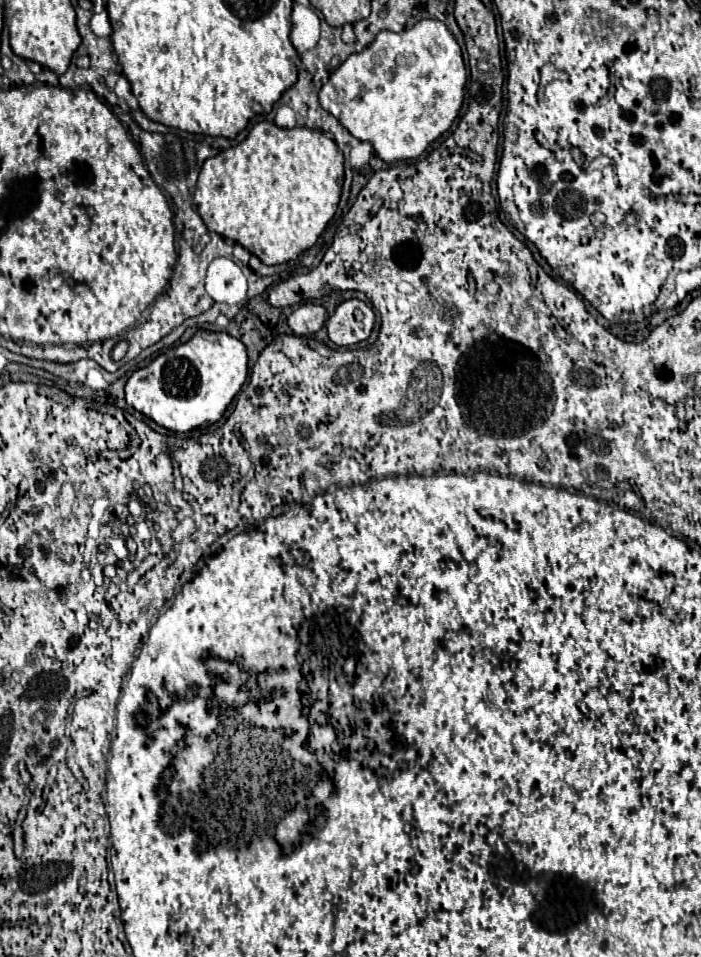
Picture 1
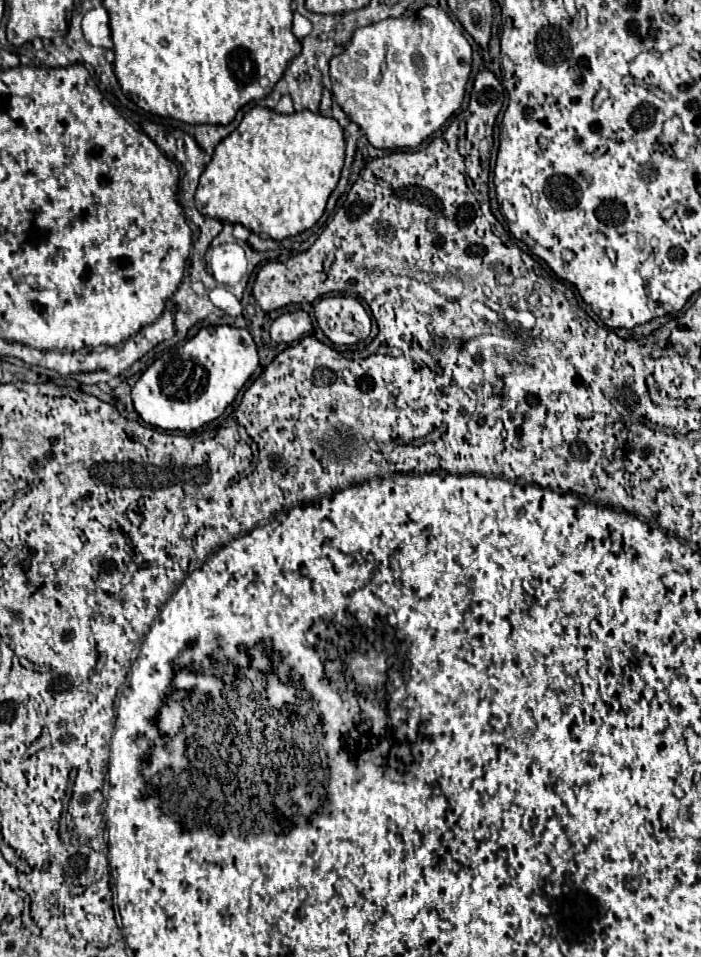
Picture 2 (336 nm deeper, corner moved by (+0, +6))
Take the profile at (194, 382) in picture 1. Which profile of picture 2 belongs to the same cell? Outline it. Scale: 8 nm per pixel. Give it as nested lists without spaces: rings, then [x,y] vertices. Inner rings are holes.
[[[206,326],[192,340],[160,356],[134,384],[132,400],[140,418],[162,430],[196,430],[212,420],[216,420],[228,404],[234,402],[240,388],[248,382],[252,372],[258,368],[258,350],[248,330],[232,326]]]

